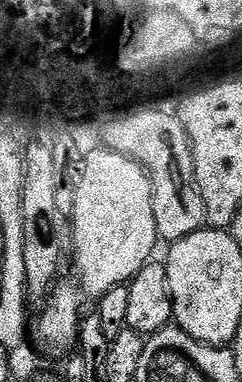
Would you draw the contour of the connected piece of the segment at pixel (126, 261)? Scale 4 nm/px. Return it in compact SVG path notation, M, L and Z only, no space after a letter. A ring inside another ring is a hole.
M89 150L82 185L74 199L73 227L76 275L92 301L100 300L110 289L131 283L153 258L152 250L158 244L152 183L144 168L117 151Z

